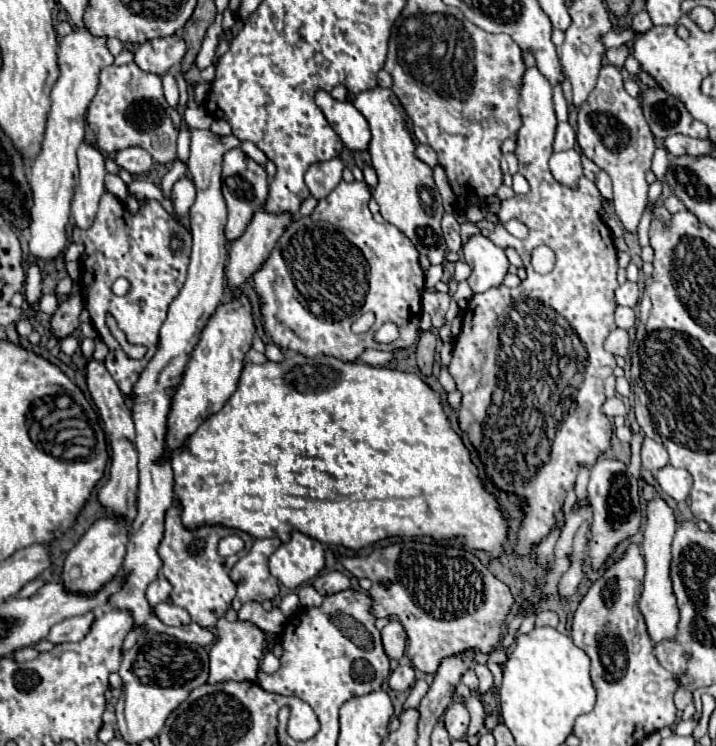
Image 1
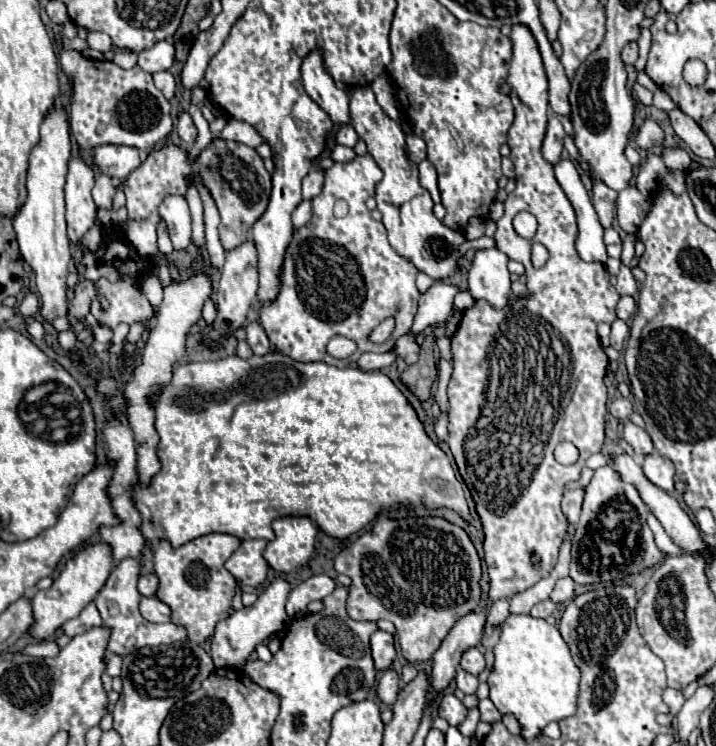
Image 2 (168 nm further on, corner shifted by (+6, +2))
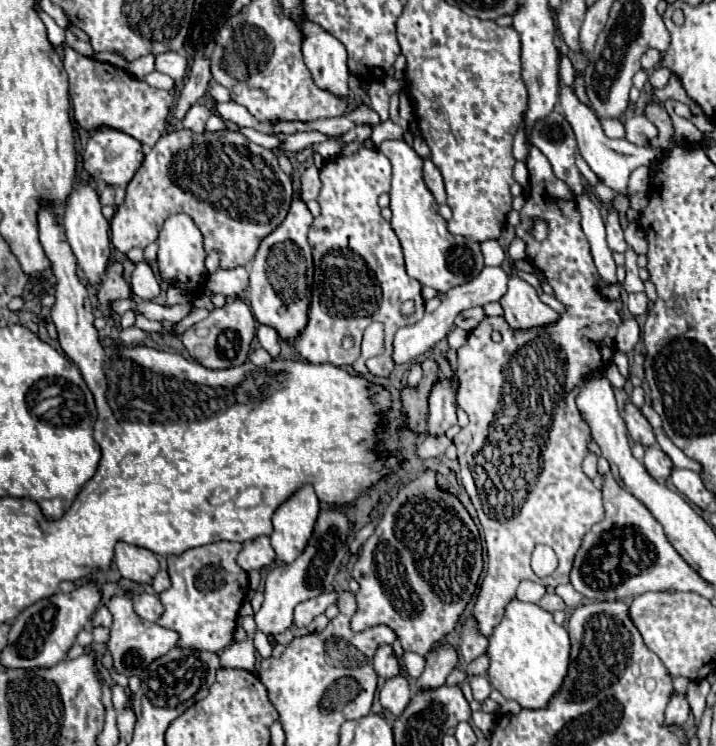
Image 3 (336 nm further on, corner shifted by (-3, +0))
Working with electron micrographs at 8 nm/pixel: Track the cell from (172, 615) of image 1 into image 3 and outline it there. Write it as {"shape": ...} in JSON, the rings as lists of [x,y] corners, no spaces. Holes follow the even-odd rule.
{"shape":[[[141,592],[133,596],[133,610],[137,616],[141,616],[143,620],[155,622],[161,614],[163,614],[163,606],[157,598],[157,594],[149,594],[149,592]]]}

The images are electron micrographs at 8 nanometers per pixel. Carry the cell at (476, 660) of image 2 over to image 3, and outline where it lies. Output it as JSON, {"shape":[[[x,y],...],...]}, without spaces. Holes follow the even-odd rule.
{"shape":[[[469,616],[461,626],[461,654],[463,654],[465,662],[471,662],[473,658],[483,656],[485,646],[487,646],[487,638],[479,632],[477,620],[473,616]]]}

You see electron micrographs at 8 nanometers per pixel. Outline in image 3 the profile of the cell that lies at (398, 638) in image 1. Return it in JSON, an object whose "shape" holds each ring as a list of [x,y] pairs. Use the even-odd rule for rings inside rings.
{"shape":[[[381,646],[375,654],[375,672],[381,678],[395,678],[401,672],[399,660],[395,658],[391,646]]]}

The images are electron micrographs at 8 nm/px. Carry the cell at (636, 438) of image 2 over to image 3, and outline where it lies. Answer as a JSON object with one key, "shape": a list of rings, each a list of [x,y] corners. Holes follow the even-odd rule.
{"shape":[[[631,400],[625,402],[625,414],[623,414],[623,418],[625,418],[627,430],[629,430],[629,434],[631,434],[631,438],[633,438],[635,442],[643,444],[645,448],[657,444],[651,424],[647,422],[647,418],[641,414],[641,410],[639,410]]]}

